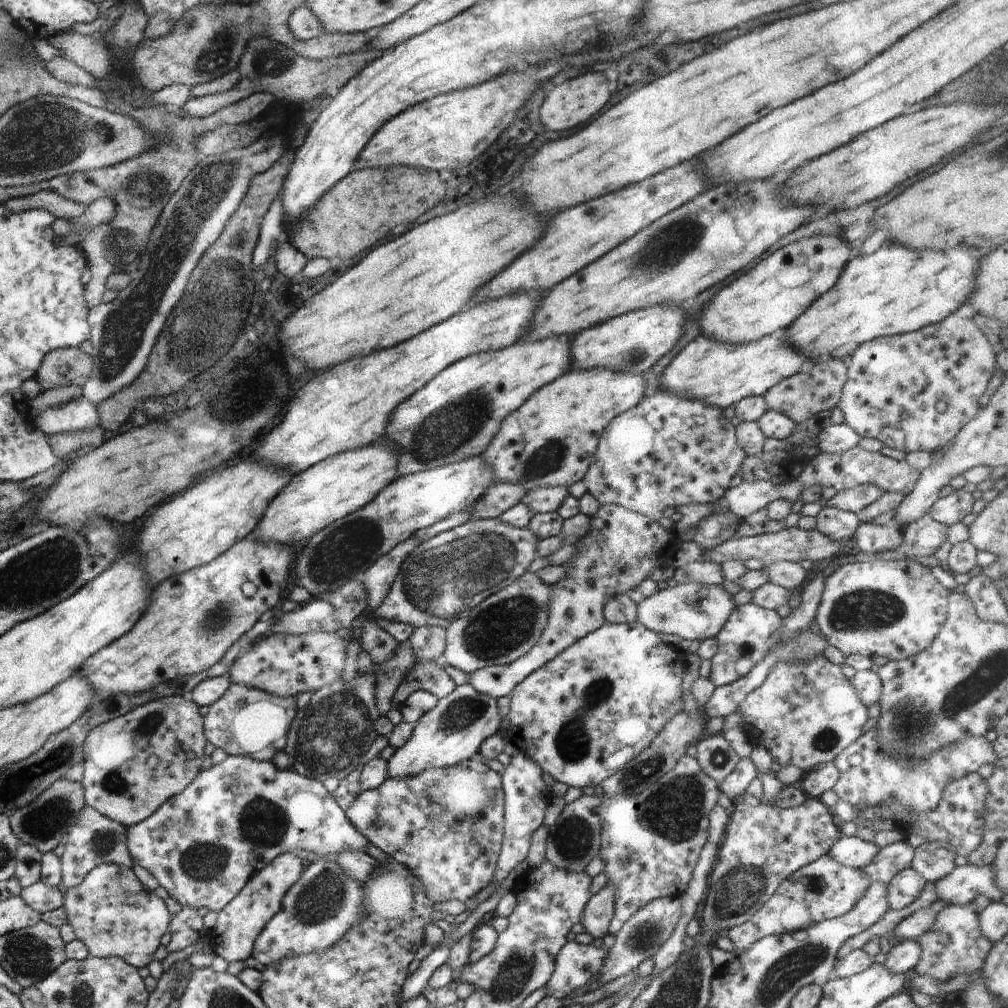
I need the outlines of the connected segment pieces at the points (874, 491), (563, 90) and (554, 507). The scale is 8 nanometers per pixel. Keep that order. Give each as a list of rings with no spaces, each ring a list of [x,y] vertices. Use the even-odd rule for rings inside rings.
[[[864,484],[854,489],[838,491],[834,498],[826,501],[826,507],[833,507],[858,515],[862,509],[882,497],[882,488]]]
[[[586,72],[585,74],[570,75],[562,84],[556,82],[556,88],[550,90],[542,108],[540,108],[540,120],[548,130],[554,132],[568,132],[572,128],[578,128],[582,122],[590,120],[594,114],[598,114],[606,102],[610,100],[608,82],[602,72]]]
[[[568,486],[532,488],[520,500],[534,514],[557,512],[569,496]]]

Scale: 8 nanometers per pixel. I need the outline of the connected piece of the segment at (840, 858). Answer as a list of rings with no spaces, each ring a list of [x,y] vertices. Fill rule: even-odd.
[[[842,835],[834,844],[830,854],[839,864],[860,869],[868,866],[878,852],[880,852],[878,846],[872,842],[866,842],[854,836]]]

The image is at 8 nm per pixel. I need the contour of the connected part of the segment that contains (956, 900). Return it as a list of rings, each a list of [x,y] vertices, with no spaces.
[[[955,866],[954,871],[936,882],[938,899],[946,905],[967,906],[978,895],[985,895],[991,902],[999,902],[1004,892],[996,886],[994,868],[989,866]]]

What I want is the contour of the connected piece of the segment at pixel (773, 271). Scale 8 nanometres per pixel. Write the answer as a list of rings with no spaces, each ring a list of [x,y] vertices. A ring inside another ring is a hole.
[[[818,235],[779,248],[713,296],[698,320],[700,330],[720,342],[743,344],[756,342],[776,330],[788,329],[814,300],[837,284],[849,262],[849,246],[840,237]]]

